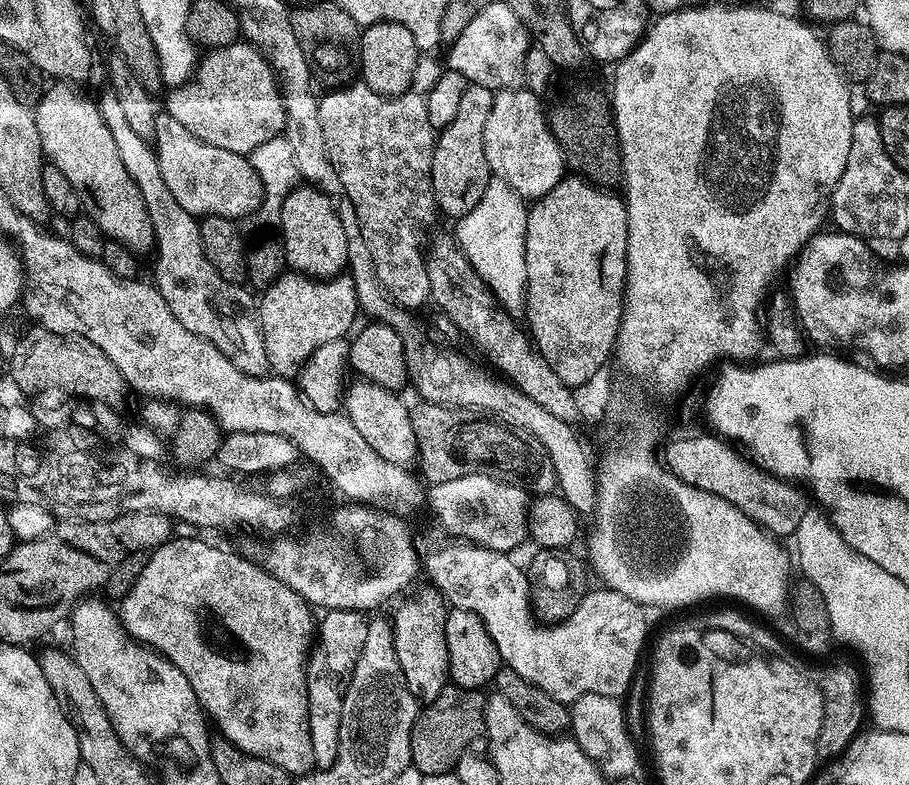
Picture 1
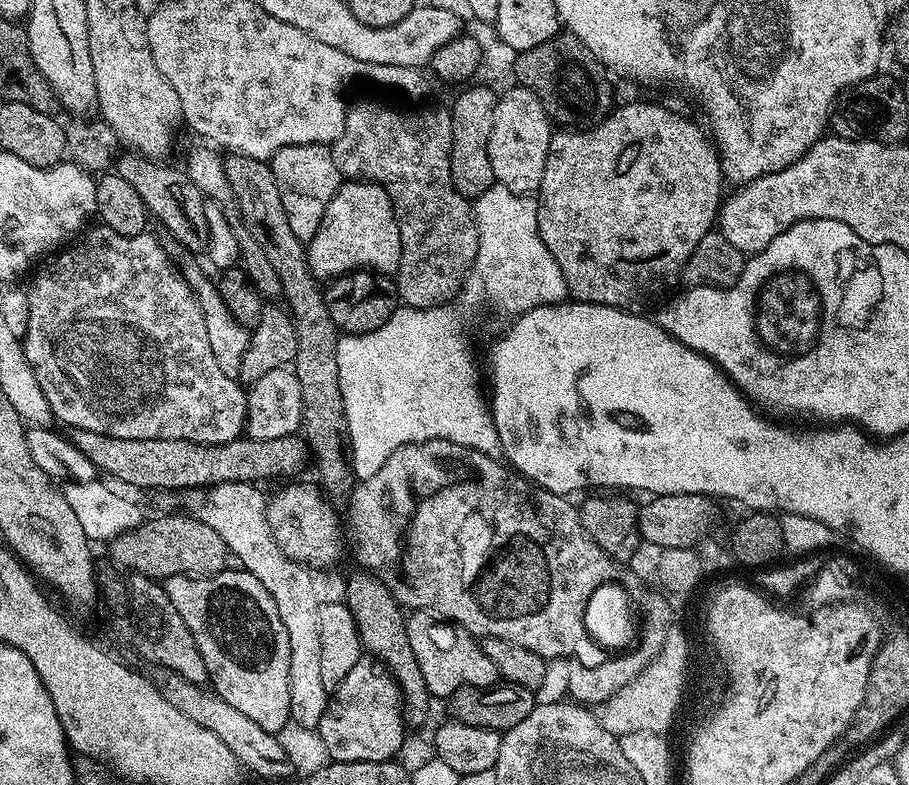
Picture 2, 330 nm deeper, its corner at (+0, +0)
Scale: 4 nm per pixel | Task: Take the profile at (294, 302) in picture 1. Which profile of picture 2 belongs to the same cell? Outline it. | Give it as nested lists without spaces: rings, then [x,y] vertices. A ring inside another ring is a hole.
[[[345,179],[330,198],[318,234],[307,241],[308,268],[321,282],[331,281],[345,272],[367,270],[377,274],[395,274],[400,269],[402,238],[390,194],[381,184],[369,180]]]

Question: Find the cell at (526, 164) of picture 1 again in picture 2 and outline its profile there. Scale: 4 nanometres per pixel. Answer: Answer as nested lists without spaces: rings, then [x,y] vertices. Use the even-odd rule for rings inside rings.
[[[511,86],[499,93],[494,110],[494,130],[490,130],[490,166],[494,166],[496,183],[506,190],[536,194],[540,191],[542,174],[546,170],[546,158],[550,150],[553,121],[542,106],[538,94],[529,88]]]

